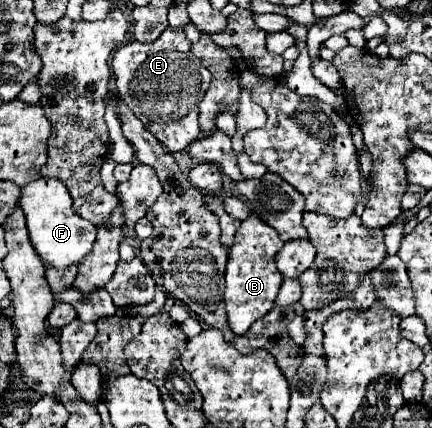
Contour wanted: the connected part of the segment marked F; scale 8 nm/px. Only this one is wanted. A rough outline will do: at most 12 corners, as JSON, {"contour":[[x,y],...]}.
{"contour":[[57,178],[21,188],[41,262],[67,268],[89,254],[97,228],[73,212]]}

